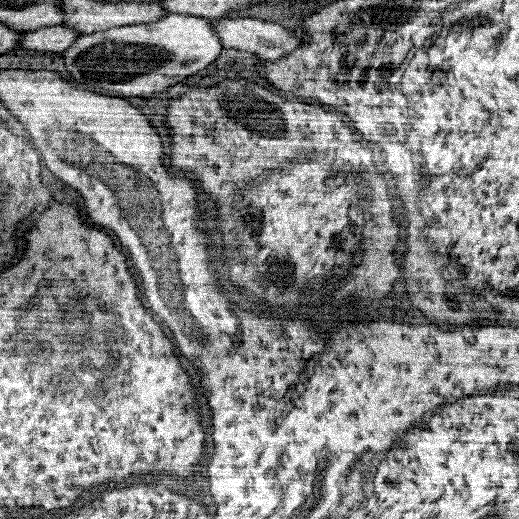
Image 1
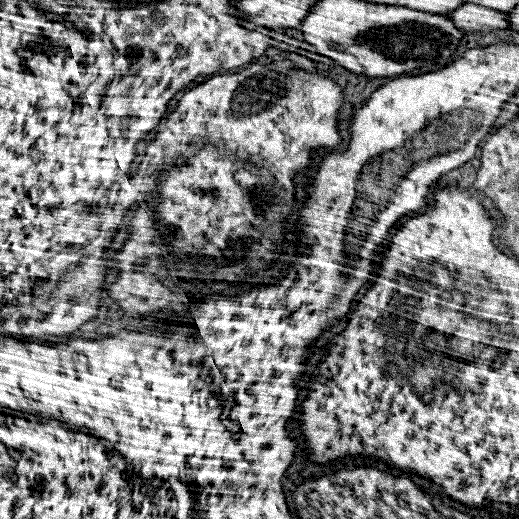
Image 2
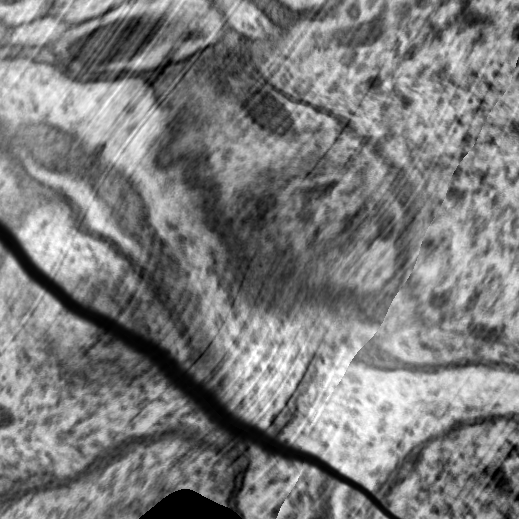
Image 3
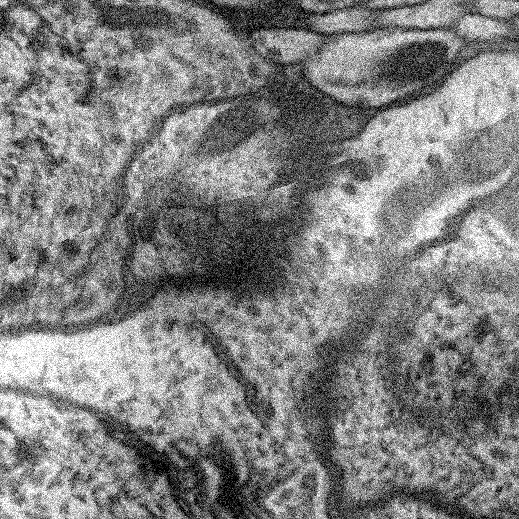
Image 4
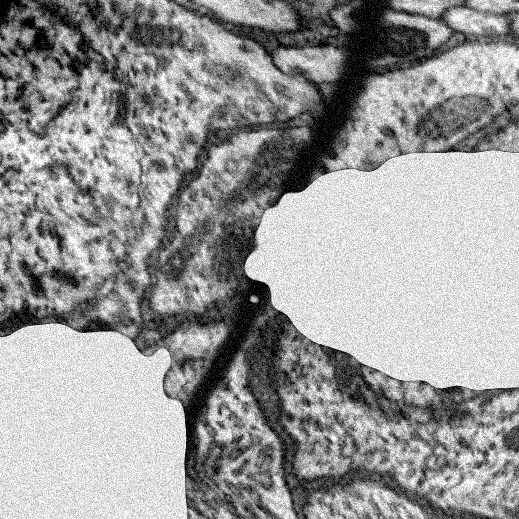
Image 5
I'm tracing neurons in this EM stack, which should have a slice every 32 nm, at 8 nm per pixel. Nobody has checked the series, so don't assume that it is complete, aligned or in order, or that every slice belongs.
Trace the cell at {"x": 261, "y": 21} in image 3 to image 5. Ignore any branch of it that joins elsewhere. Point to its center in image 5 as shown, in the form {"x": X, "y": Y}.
{"x": 326, "y": 64}

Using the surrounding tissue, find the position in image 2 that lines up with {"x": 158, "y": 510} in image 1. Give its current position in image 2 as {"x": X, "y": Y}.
{"x": 351, "y": 486}

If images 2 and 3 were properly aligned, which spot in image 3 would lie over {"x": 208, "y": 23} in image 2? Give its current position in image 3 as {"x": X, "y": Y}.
{"x": 308, "y": 62}

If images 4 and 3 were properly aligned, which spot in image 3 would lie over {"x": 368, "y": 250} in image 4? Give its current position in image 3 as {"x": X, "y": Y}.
{"x": 168, "y": 252}

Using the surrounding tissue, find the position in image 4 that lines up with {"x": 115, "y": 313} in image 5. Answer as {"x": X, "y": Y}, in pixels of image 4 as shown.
{"x": 103, "y": 280}

